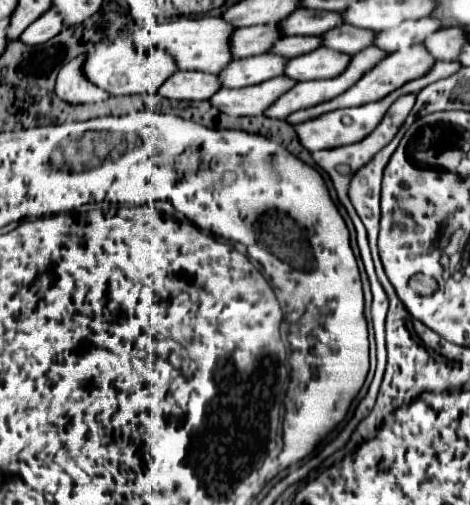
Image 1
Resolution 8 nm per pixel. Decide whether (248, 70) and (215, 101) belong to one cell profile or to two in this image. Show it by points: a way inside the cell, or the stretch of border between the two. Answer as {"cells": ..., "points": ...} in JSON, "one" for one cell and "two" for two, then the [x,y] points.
{"cells":"two","points":[[221,88],[241,89],[242,87],[256,86],[258,83],[263,83],[268,81],[268,79],[273,79],[283,74]]}

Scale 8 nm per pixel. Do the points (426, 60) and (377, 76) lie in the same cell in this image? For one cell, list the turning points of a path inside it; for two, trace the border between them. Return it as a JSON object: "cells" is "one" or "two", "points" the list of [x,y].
{"cells":"one","points":[[401,60]]}

